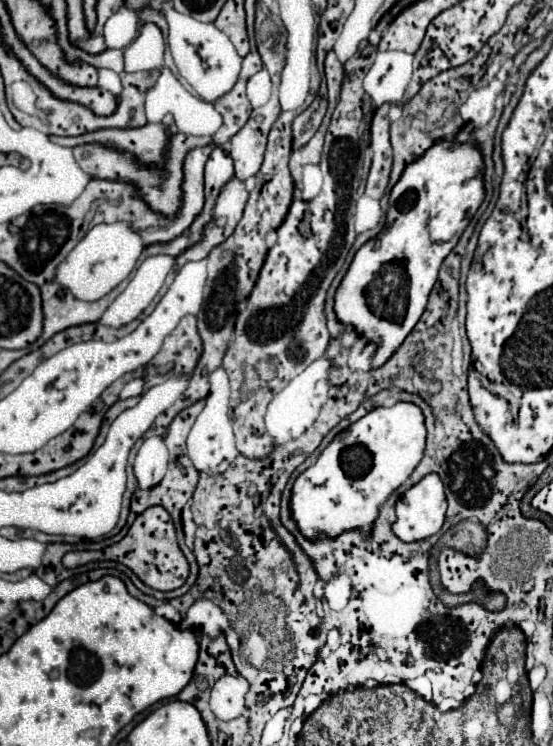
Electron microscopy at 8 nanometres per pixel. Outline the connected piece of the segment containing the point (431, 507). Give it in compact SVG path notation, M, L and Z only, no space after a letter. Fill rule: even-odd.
M435 472L427 474L425 478L421 478L415 486L411 486L397 502L395 502L395 514L397 520L393 522L393 532L397 538L401 538L403 542L417 542L417 540L425 540L433 534L437 534L443 526L445 520L445 510L447 510L447 500L445 500L445 490L443 490L443 482L439 480L439 476Z

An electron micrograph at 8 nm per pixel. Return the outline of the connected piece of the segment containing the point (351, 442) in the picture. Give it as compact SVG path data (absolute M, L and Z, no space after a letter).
M397 402L391 408L379 406L351 424L347 430L339 432L321 452L317 462L299 474L293 484L291 510L293 518L299 524L299 530L313 540L313 536L337 536L345 530L361 528L369 532L373 526L381 504L411 476L415 466L421 462L425 452L425 416L421 408L413 402Z

